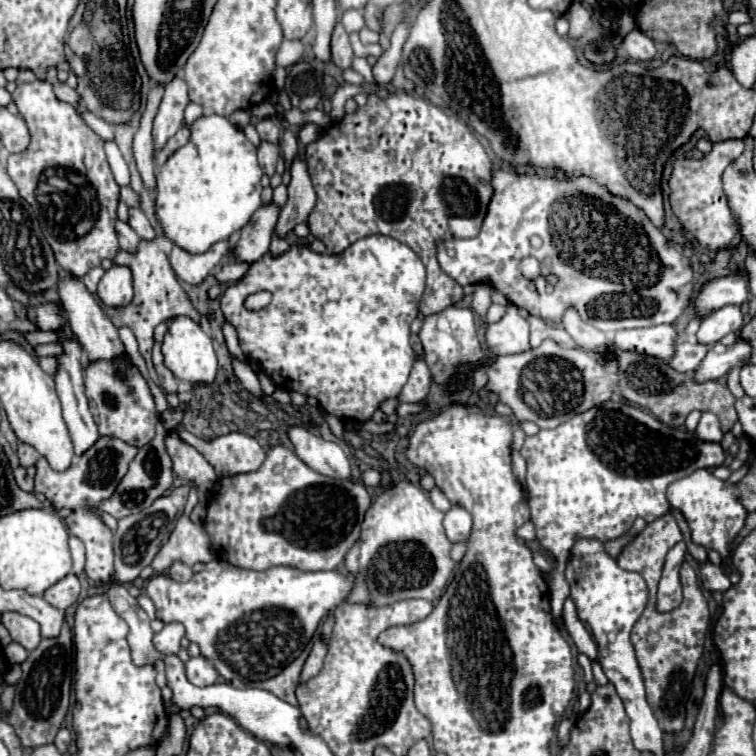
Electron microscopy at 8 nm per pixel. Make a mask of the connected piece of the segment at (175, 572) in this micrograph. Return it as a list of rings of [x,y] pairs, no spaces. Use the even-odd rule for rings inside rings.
[[[174,563],[168,571],[168,577],[174,579],[174,581],[188,581],[188,579],[192,579],[192,575],[194,575],[192,569],[184,563]]]

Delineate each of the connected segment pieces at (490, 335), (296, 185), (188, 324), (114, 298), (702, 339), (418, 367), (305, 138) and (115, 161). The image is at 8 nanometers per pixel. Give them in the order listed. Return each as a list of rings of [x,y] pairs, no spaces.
[[[508,303],[506,315],[492,325],[486,325],[484,331],[484,347],[492,355],[510,355],[528,351],[530,327],[528,321],[518,313],[518,307]]]
[[[296,153],[292,167],[290,167],[290,185],[288,185],[288,203],[282,207],[278,223],[276,223],[276,233],[286,235],[294,225],[306,223],[310,211],[316,205],[316,191],[310,181],[308,173],[308,163],[302,153]]]
[[[176,317],[170,321],[170,327],[162,341],[162,353],[164,353],[164,365],[182,381],[188,383],[212,383],[216,377],[216,353],[212,347],[212,339],[200,329],[198,323],[194,323],[188,317]]]
[[[114,265],[98,283],[98,299],[106,307],[126,307],[132,301],[132,273],[128,267]]]
[[[722,307],[720,311],[714,311],[700,323],[696,339],[702,345],[712,345],[720,341],[726,333],[740,331],[742,325],[744,321],[742,321],[740,307]]]
[[[412,335],[411,338],[415,360],[412,371],[410,371],[410,379],[398,397],[402,403],[424,401],[428,395],[428,389],[430,389],[431,372],[424,359],[422,344],[418,335]]]
[[[306,123],[306,125],[298,131],[298,139],[300,139],[302,145],[310,145],[310,143],[314,143],[314,141],[318,139],[318,133],[320,133],[320,129],[318,129],[314,123]]]
[[[108,141],[106,143],[106,155],[108,155],[108,165],[112,169],[112,175],[114,175],[116,183],[120,187],[130,185],[128,165],[126,165],[126,161],[124,161],[124,157],[122,157],[122,153],[120,153],[120,149],[118,149],[118,145],[114,141]]]

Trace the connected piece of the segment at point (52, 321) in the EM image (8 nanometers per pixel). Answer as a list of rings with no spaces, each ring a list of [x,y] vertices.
[[[42,303],[38,307],[32,307],[28,309],[28,317],[42,329],[42,331],[48,331],[48,329],[62,329],[64,325],[64,319],[58,311],[58,307],[54,303]]]

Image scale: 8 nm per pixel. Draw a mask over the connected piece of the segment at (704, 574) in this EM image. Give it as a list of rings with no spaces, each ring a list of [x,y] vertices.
[[[710,561],[706,563],[700,563],[700,579],[702,579],[702,585],[704,589],[708,591],[720,591],[724,593],[732,583],[730,579],[722,573],[722,569]]]

